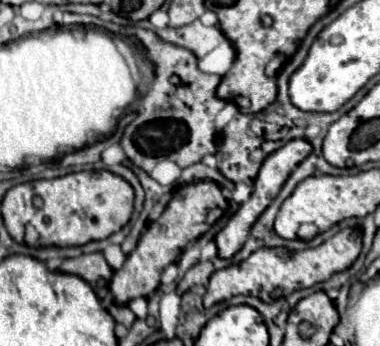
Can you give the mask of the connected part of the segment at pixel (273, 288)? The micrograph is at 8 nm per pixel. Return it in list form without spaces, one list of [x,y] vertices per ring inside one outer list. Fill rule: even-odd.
[[[342,229],[334,237],[324,241],[322,245],[318,245],[314,249],[294,251],[294,253],[286,251],[284,247],[276,247],[276,249],[262,247],[262,249],[254,251],[246,261],[212,273],[208,287],[206,287],[206,295],[204,295],[204,307],[210,309],[214,303],[226,301],[236,295],[252,295],[266,303],[268,297],[276,299],[282,295],[290,295],[296,289],[308,289],[316,283],[330,279],[334,273],[346,271],[360,255],[360,249],[362,249],[362,231],[360,229]]]

